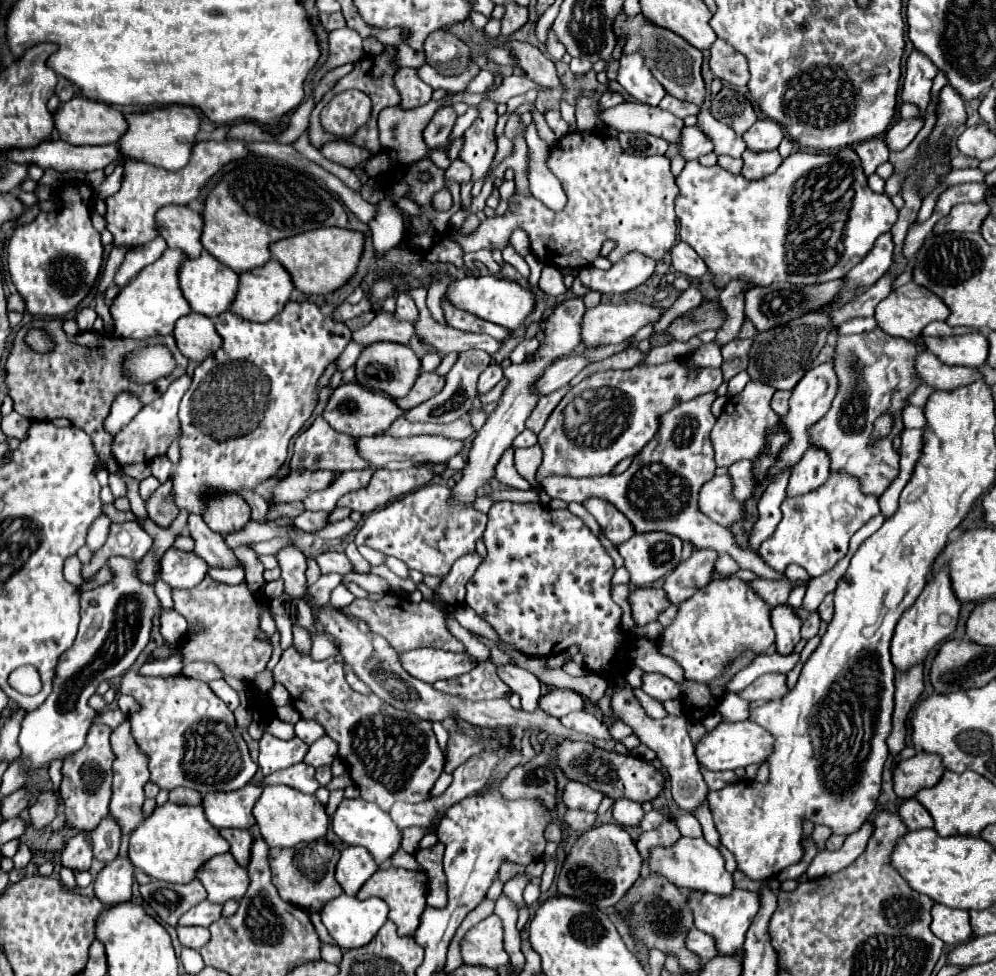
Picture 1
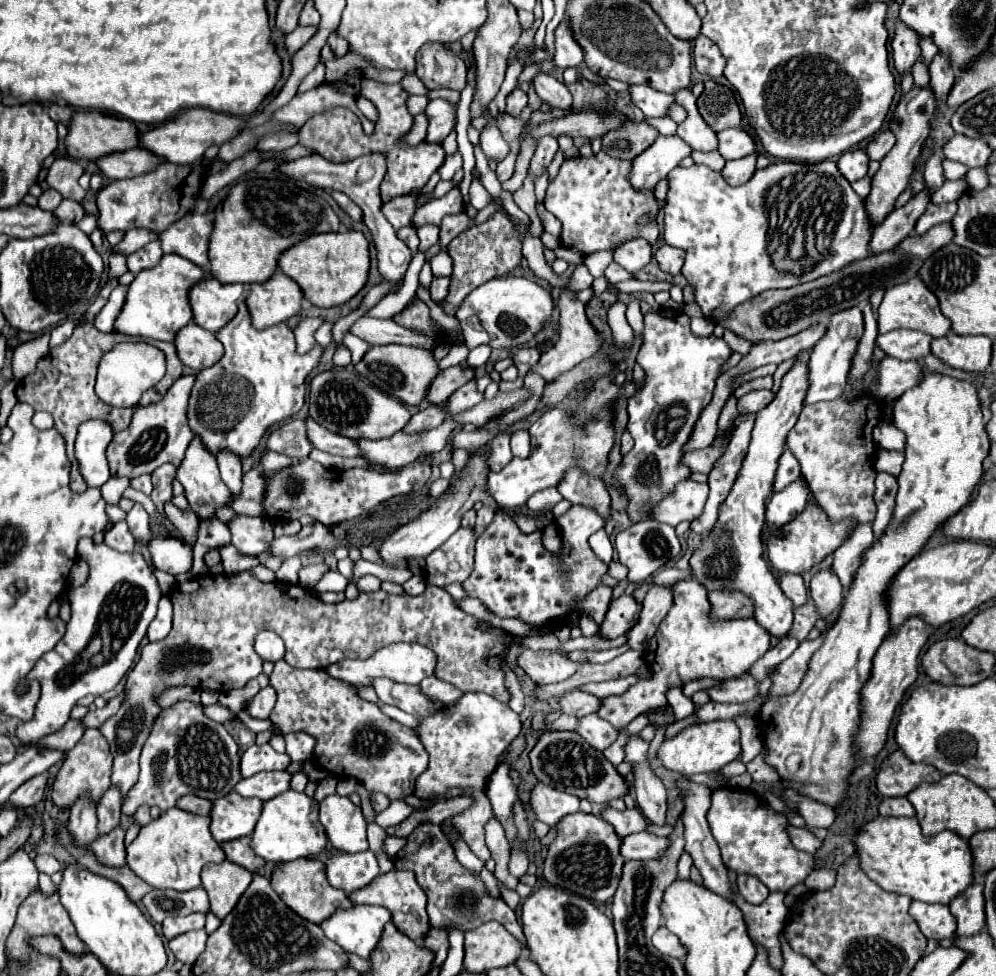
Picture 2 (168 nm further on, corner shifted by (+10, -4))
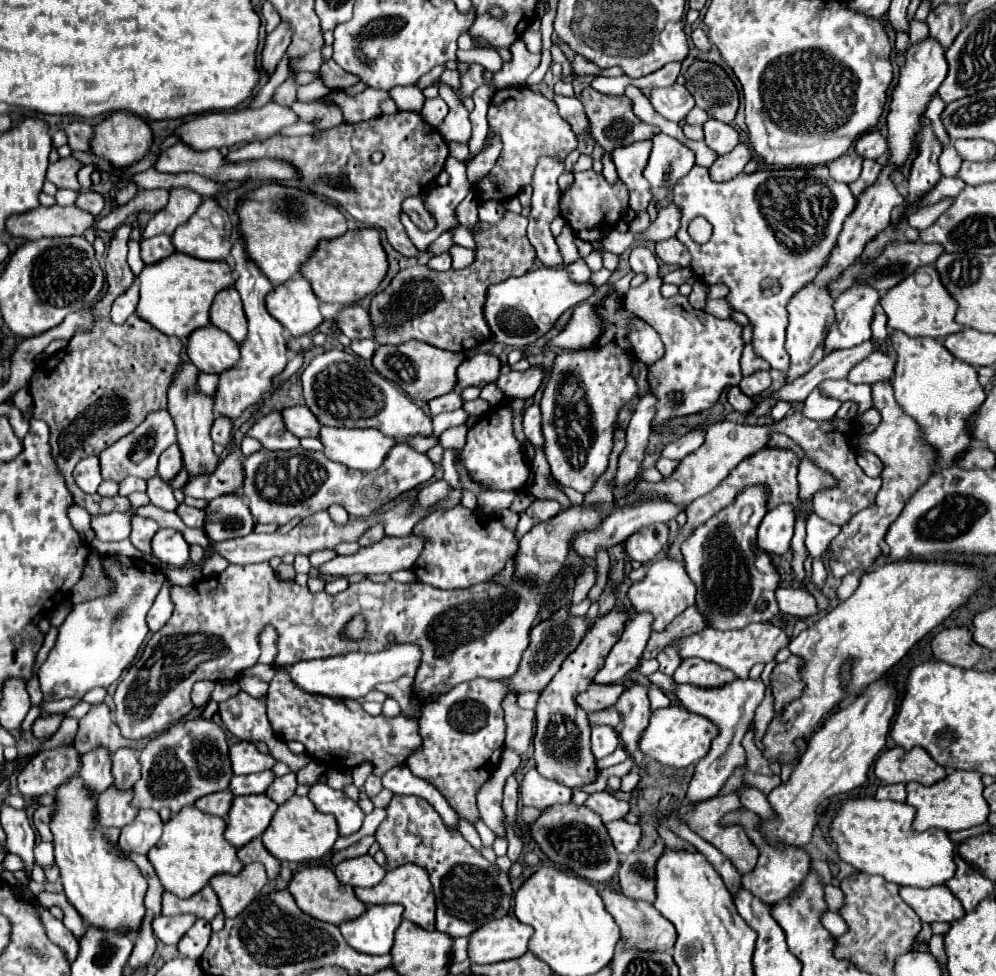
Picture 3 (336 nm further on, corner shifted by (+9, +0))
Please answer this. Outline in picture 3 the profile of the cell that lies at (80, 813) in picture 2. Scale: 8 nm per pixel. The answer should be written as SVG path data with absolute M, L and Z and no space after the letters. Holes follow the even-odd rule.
M95 749L93 753L87 753L83 757L83 767L79 775L83 779L85 789L93 793L93 799L97 799L113 783L109 753L105 749Z

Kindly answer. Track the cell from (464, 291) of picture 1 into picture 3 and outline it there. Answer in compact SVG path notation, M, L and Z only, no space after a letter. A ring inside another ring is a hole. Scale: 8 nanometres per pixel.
M563 267L557 269L535 269L521 277L509 277L507 281L495 283L489 287L485 299L485 321L491 329L491 339L495 343L511 345L511 347L527 347L535 343L539 337L549 333L557 319L577 303L589 299L593 295L593 287L589 283L573 283Z

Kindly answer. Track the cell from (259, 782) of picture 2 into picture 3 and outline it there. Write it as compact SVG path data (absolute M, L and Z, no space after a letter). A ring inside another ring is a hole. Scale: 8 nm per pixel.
M261 771L251 775L235 775L229 783L229 791L233 795L251 795L251 793L265 793L269 785L275 781L273 771Z

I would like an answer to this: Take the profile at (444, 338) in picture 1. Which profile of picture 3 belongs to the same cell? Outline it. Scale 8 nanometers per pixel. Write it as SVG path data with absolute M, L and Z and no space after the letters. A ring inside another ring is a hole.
M361 305L341 307L335 313L335 323L349 339L373 339L373 321L369 321L369 313Z

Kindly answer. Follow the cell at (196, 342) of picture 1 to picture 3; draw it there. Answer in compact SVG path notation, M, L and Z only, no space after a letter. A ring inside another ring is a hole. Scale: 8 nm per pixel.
M217 327L197 329L193 337L187 337L187 357L205 373L221 373L239 361L237 343Z

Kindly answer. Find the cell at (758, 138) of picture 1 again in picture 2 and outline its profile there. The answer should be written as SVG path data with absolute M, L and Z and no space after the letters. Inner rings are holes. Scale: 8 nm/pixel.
M740 127L724 129L716 133L716 137L718 137L718 153L724 159L738 159L738 157L746 157L748 153L756 151L754 139Z

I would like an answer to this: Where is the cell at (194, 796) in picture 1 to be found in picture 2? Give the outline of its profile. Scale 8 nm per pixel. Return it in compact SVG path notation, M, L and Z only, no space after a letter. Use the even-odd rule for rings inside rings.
M188 795L188 797L182 797L178 801L178 807L188 811L188 813L196 813L196 815L210 815L212 811L212 801L208 799L202 799L202 797L196 797L196 795Z

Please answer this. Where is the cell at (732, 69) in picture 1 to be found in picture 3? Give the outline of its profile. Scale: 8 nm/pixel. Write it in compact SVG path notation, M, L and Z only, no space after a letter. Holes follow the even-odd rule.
M695 29L695 31L691 33L691 39L693 39L695 47L697 47L699 51L703 51L703 53L709 53L709 51L713 49L713 45L711 45L711 41L707 39L707 35L705 35L703 29Z

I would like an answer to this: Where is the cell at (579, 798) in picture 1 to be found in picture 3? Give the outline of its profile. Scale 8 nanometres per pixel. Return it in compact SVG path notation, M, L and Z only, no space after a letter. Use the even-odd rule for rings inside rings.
M531 769L523 777L523 783L521 783L523 805L531 805L531 807L537 807L541 811L551 807L551 805L557 805L557 803L569 803L571 795L573 793L569 787L541 777L537 773L537 769Z

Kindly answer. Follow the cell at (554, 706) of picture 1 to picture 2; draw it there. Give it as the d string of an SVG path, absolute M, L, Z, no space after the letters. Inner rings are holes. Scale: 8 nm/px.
M574 689L574 691L566 693L566 695L560 699L560 705L562 705L562 711L564 711L564 713L576 715L576 717L586 717L586 715L590 715L590 713L596 713L596 709L600 709L602 699L596 697L596 695L584 693L584 691L580 691L580 689Z

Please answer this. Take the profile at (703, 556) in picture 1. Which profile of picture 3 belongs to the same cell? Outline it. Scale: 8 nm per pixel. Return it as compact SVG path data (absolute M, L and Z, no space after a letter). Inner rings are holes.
M637 613L625 627L621 639L613 645L611 653L605 659L605 667L595 675L595 683L611 685L621 681L631 669L637 667L645 645L651 637L653 617L649 613Z

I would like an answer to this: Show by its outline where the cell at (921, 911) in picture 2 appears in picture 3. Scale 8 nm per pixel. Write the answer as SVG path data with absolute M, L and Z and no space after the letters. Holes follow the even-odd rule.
M945 885L929 889L901 887L899 893L903 901L921 917L923 923L953 923L965 915L961 901Z

